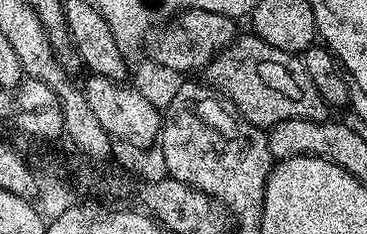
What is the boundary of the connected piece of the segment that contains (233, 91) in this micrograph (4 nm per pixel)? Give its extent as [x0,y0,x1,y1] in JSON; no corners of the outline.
[205,32,329,130]

